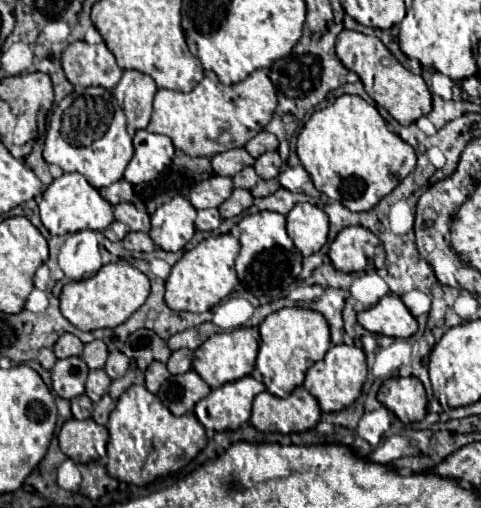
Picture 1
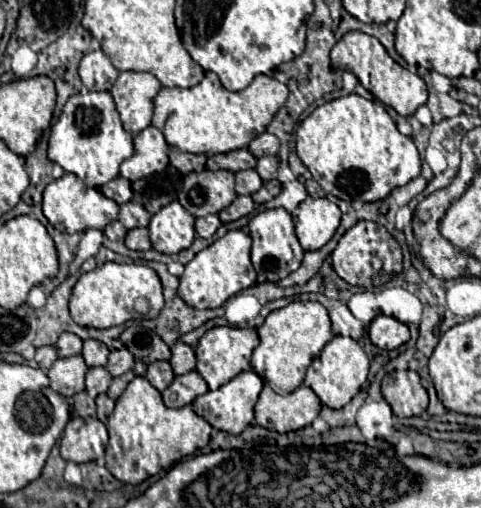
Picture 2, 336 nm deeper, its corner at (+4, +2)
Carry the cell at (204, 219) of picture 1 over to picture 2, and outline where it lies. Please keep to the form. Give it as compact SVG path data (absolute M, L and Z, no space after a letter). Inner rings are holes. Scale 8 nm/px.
M204 215L204 217L196 219L196 233L204 239L210 239L218 227L220 227L218 215Z

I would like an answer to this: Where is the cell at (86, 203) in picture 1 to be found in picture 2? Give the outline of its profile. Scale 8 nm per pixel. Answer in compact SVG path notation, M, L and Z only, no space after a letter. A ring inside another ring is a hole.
M64 173L60 179L52 181L44 189L44 215L50 221L50 225L60 233L80 233L86 229L104 229L108 223L116 221L118 217L118 205L104 197L98 189L84 185L74 173Z

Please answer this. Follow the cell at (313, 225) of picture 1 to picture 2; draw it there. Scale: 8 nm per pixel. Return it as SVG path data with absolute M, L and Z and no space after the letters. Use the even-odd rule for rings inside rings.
M308 197L306 201L302 201L294 213L294 225L296 225L296 237L302 245L304 251L316 251L320 247L324 247L338 223L340 223L340 209L336 203L328 201L328 199L312 199Z

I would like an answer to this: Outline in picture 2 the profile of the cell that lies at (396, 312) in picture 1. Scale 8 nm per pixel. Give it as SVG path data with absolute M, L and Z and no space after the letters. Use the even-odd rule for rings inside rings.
M378 315L368 327L370 341L380 349L396 349L410 339L410 331L404 323L388 315Z

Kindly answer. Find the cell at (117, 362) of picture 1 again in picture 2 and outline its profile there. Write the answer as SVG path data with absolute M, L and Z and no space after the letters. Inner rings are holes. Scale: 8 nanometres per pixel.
M118 349L118 351L112 351L110 357L108 357L108 363L106 363L106 369L112 377L120 377L124 375L126 371L130 371L134 365L134 357L128 349Z

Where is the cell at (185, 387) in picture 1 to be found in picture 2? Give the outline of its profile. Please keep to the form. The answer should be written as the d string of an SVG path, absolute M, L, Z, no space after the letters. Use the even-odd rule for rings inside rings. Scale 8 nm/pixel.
M190 371L184 375L176 375L172 385L162 391L162 399L164 399L166 407L178 409L178 407L190 405L198 395L202 395L206 391L208 391L206 381L196 371Z

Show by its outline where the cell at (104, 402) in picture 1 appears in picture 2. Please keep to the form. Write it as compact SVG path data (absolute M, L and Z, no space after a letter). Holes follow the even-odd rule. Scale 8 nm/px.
M102 393L100 397L96 397L96 405L98 405L98 419L106 423L108 421L108 415L114 409L114 401L106 393Z

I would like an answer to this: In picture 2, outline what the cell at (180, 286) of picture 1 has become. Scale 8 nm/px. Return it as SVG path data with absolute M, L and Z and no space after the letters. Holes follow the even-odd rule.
M244 229L228 231L224 237L202 249L194 255L194 259L184 267L180 277L178 295L180 299L194 309L216 309L228 297L236 295L242 289L248 289L256 283L256 271L250 263L250 245L252 239Z

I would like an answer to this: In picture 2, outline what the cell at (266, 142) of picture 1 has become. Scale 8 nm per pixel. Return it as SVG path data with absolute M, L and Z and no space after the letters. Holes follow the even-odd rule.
M262 133L262 135L258 135L256 139L252 139L250 141L250 145L248 145L248 149L250 149L250 153L254 155L254 157L262 157L262 155L276 155L278 153L278 149L280 149L280 143L278 143L278 137L276 135L272 135L272 133Z

